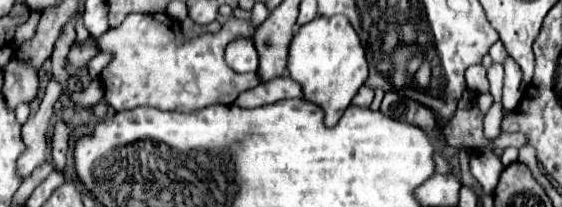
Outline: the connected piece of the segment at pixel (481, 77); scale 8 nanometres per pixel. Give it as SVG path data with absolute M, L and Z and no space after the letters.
M483 64L469 66L467 72L465 72L465 80L467 80L467 86L469 86L471 90L477 90L477 92L489 90L489 82L487 82L485 66L483 66Z

